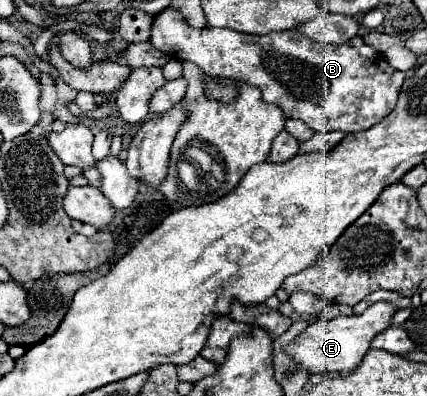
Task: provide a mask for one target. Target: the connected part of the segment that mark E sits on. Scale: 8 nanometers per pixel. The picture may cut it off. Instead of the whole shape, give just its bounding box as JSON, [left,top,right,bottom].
[286,302,398,372]

